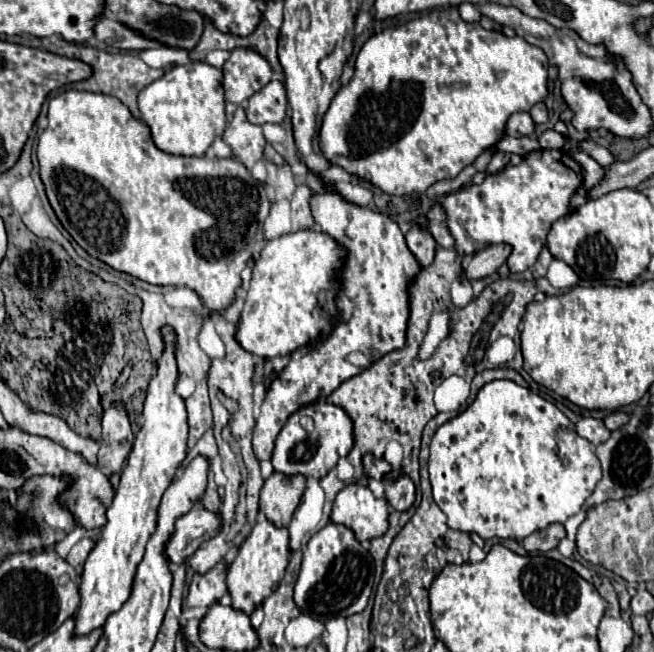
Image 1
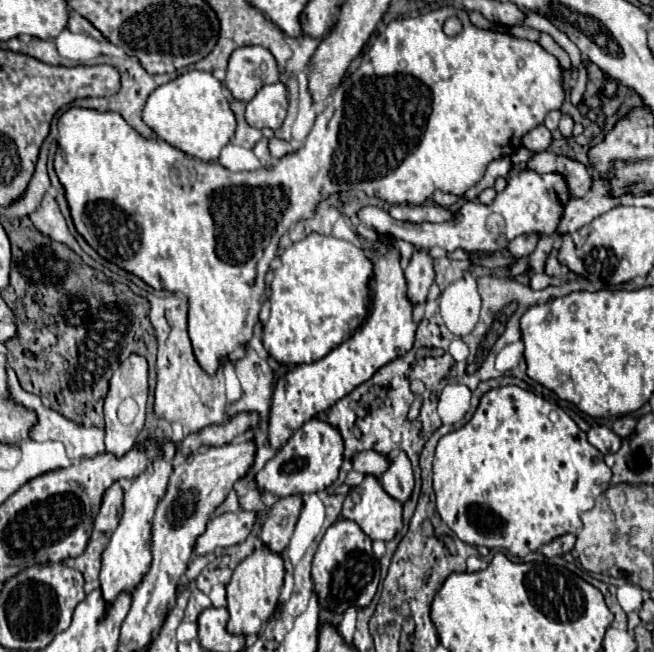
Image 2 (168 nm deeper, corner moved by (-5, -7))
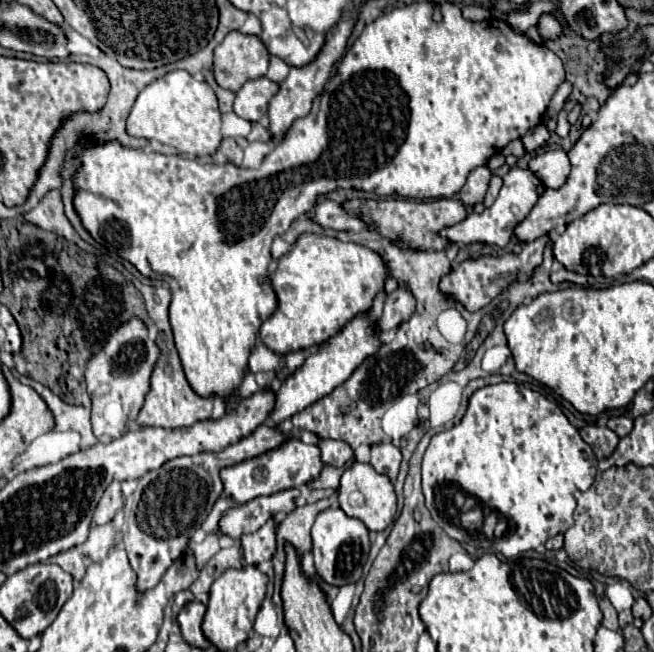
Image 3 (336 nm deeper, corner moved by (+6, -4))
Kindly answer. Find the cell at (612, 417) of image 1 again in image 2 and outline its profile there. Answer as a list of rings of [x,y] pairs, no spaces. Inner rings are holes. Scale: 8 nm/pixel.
[[[620,416],[620,418],[616,418],[614,424],[612,424],[612,430],[614,430],[618,436],[622,436],[622,438],[626,438],[628,434],[632,434],[634,428],[636,428],[636,420],[634,420],[632,416]]]

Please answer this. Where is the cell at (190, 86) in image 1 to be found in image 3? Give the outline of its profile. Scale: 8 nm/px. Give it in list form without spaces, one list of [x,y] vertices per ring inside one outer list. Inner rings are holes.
[[[171,71],[139,93],[127,119],[127,133],[149,141],[157,139],[195,157],[215,155],[223,139],[217,97],[205,81],[193,79],[187,71]]]

